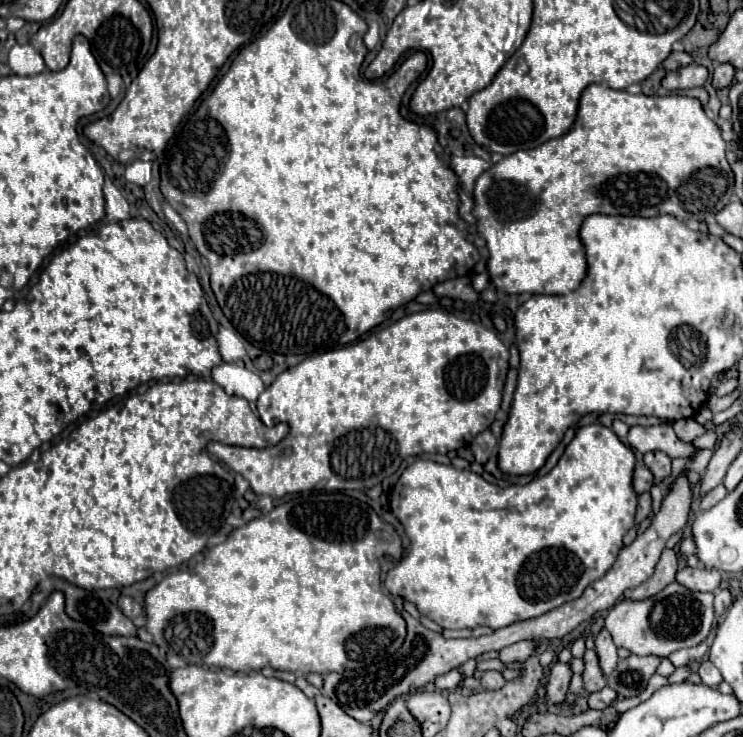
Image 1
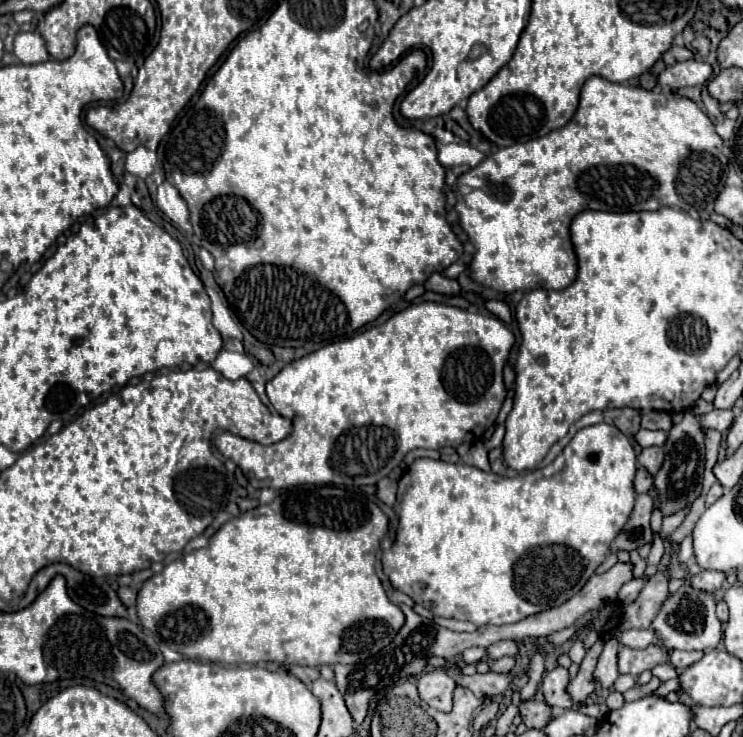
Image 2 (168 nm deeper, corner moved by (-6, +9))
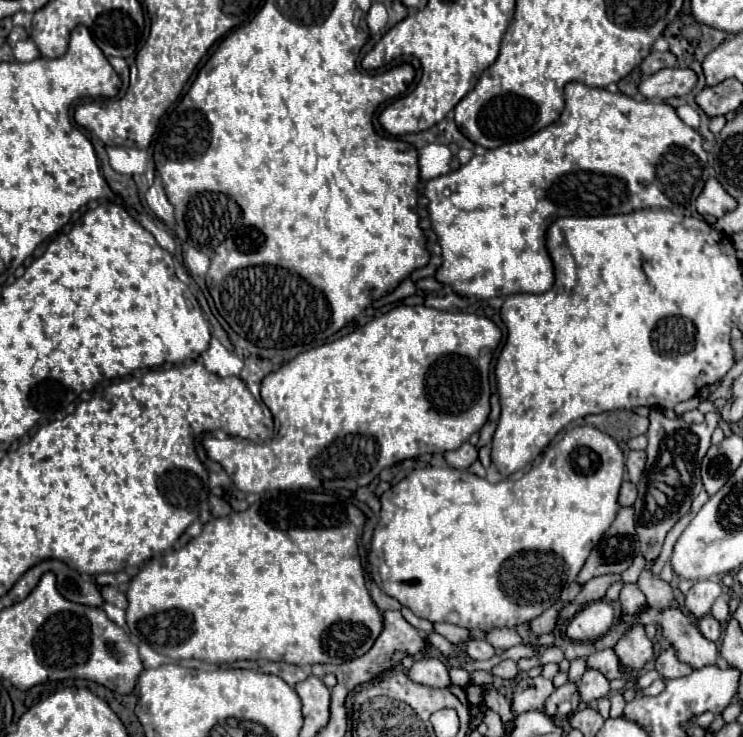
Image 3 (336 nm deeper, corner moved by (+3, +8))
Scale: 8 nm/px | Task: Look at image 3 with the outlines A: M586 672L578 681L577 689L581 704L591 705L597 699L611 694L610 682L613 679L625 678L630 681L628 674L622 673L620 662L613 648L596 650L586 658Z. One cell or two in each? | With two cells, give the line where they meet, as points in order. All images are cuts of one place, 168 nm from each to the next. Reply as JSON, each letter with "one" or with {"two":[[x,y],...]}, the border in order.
{"A":{"two":[[587,669],[599,670],[610,681]]}}

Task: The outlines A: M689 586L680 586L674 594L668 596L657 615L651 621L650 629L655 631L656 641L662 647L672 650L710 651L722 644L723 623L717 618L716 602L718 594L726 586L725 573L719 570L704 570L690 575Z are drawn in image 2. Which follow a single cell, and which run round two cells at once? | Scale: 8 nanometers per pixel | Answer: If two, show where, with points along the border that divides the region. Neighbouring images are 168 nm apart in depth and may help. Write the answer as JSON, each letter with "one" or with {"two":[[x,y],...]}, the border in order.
{"A":{"two":[[689,585],[703,590],[716,593]]}}

